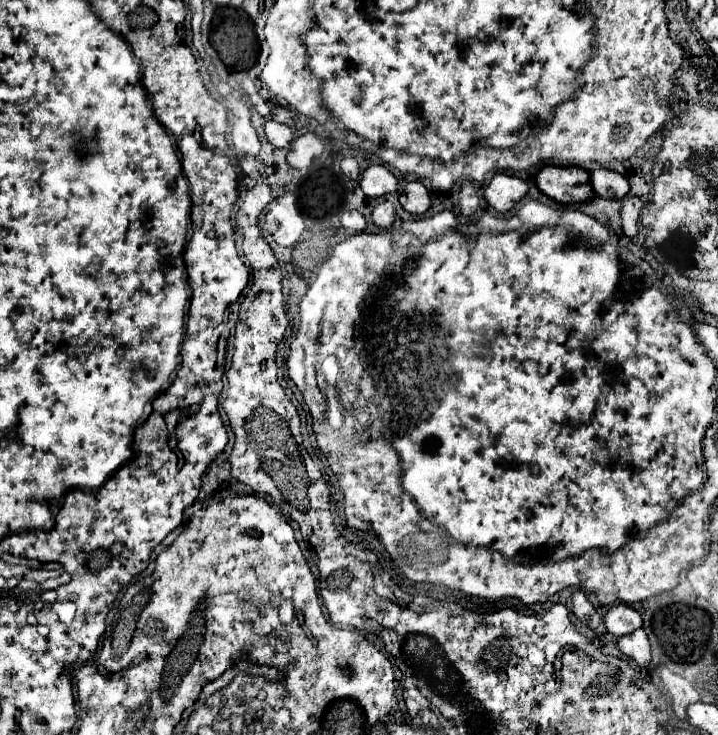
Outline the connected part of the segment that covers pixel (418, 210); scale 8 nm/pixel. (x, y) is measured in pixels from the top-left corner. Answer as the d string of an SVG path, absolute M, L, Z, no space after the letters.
M411 181L403 187L401 197L399 197L401 205L405 211L413 213L413 215L423 215L429 207L431 207L431 199L429 193L425 189L425 185L421 181Z

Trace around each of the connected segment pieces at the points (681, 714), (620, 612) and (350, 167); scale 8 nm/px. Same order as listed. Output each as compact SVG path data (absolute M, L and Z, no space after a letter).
M661 669L661 679L663 679L663 683L671 695L675 715L679 719L687 719L687 707L701 699L699 693L695 691L695 687L685 677L675 675L669 669Z
M613 605L607 615L605 615L605 625L607 625L607 631L611 635L617 635L617 637L623 637L623 635L629 635L633 633L635 629L641 627L641 615L629 607L629 605Z
M345 157L341 161L341 171L349 177L349 179L357 179L359 177L359 163L353 157Z

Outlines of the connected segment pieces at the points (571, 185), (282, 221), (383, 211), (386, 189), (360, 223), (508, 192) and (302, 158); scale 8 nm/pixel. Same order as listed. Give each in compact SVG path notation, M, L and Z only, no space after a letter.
M543 167L537 175L537 187L563 205L583 203L595 197L591 175L581 167Z
M293 193L283 195L275 205L269 207L265 217L265 229L281 247L291 247L303 233L303 217L297 207Z
M389 201L379 203L379 205L373 209L371 219L373 219L373 223L375 223L377 227L389 229L389 227L395 223L395 207L393 207L393 203L389 203Z
M371 165L361 175L361 189L367 197L377 199L377 197L383 197L387 193L397 191L397 179L387 167Z
M345 211L341 215L341 225L351 233L365 231L365 217L359 211Z
M497 173L485 189L485 199L499 213L507 213L515 207L515 203L519 203L527 195L527 191L529 185L523 179Z
M305 133L297 137L287 153L287 163L295 169L309 167L323 153L323 139L315 133Z

